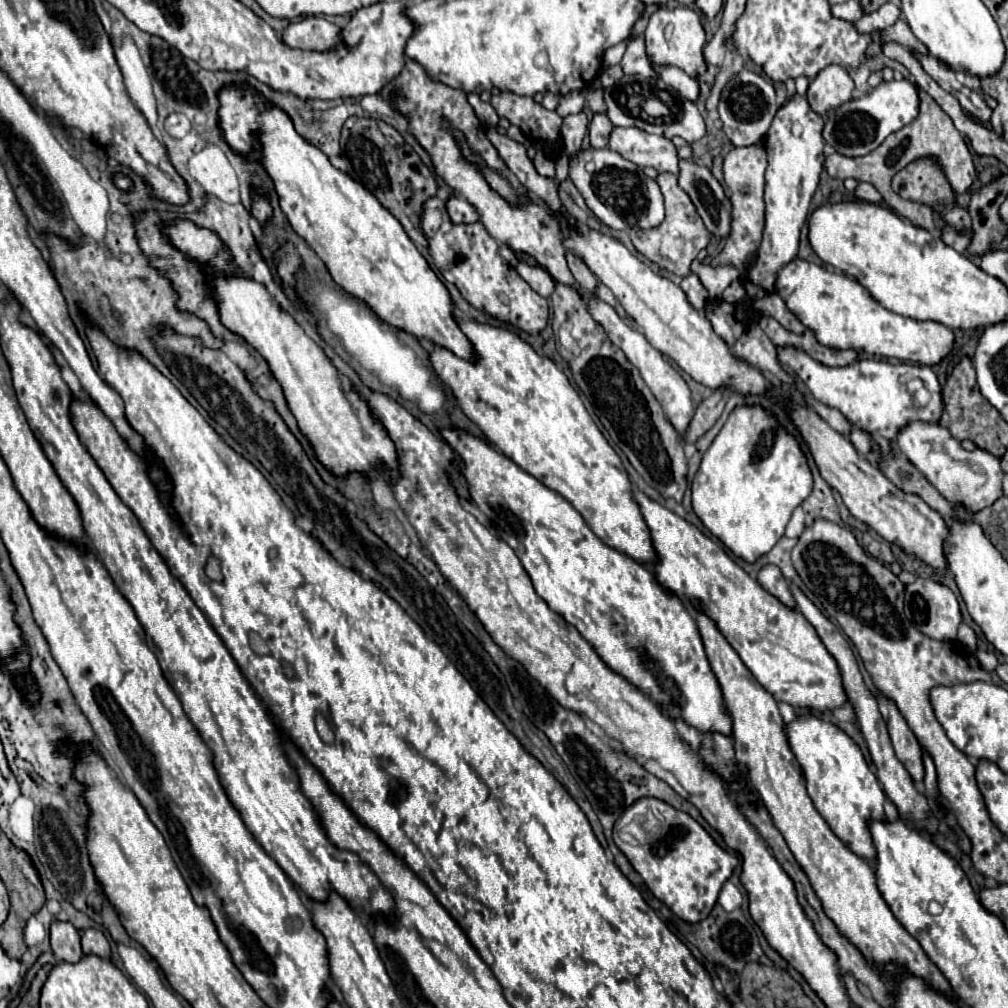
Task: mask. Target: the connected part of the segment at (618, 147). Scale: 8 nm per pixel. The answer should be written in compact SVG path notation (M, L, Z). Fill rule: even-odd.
M615 127L609 139L609 149L639 167L655 167L659 173L679 171L675 145L661 135L649 135L637 127Z

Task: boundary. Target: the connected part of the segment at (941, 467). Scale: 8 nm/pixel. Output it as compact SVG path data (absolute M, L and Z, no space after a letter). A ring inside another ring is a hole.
M911 421L897 435L899 451L929 479L929 483L949 501L961 505L965 511L975 513L985 507L991 507L1001 495L1003 469L999 459L983 449L965 451L961 443L939 423Z

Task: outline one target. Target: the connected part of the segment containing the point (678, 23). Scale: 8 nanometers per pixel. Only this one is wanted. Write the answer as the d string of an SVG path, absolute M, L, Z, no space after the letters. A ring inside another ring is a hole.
M687 7L657 9L651 15L649 25L645 29L645 45L647 45L647 55L653 63L675 65L691 77L699 77L705 71L705 61L703 61L705 31L701 27L701 17L697 11L691 11Z

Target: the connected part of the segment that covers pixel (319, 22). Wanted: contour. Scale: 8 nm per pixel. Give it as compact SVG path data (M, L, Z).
M305 17L303 21L289 23L281 39L285 45L303 51L331 51L345 45L341 29L323 17Z

